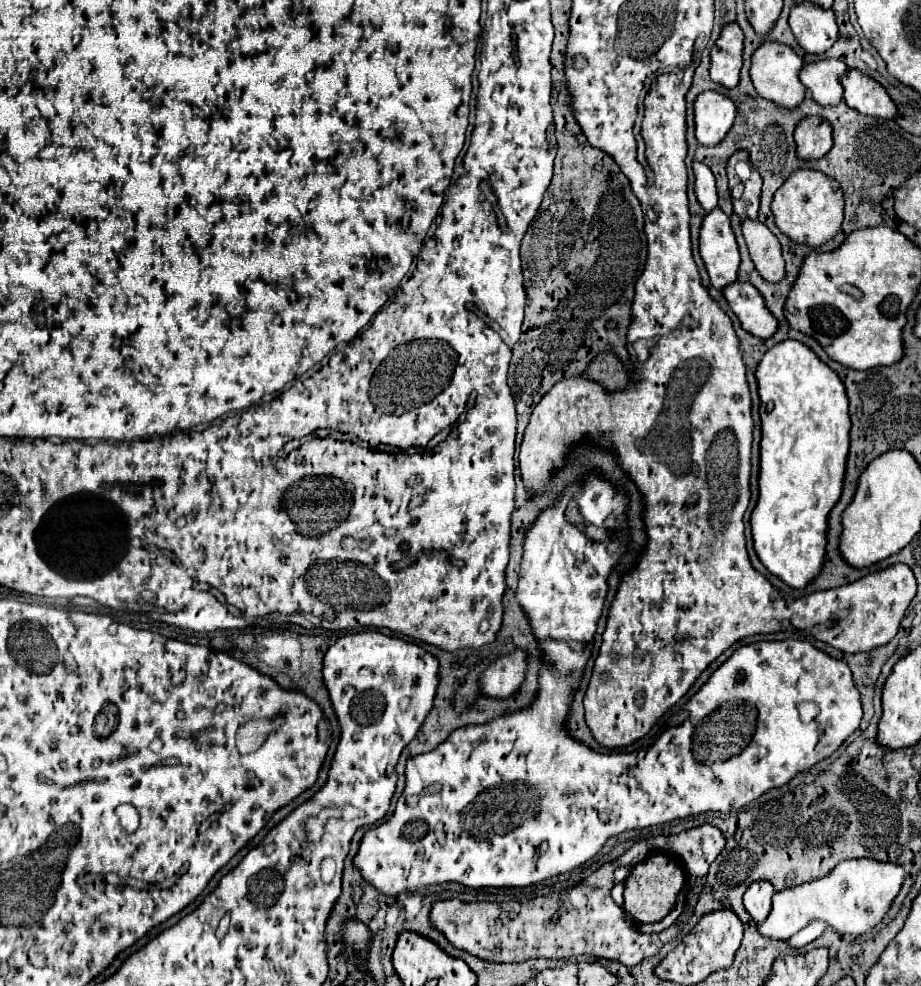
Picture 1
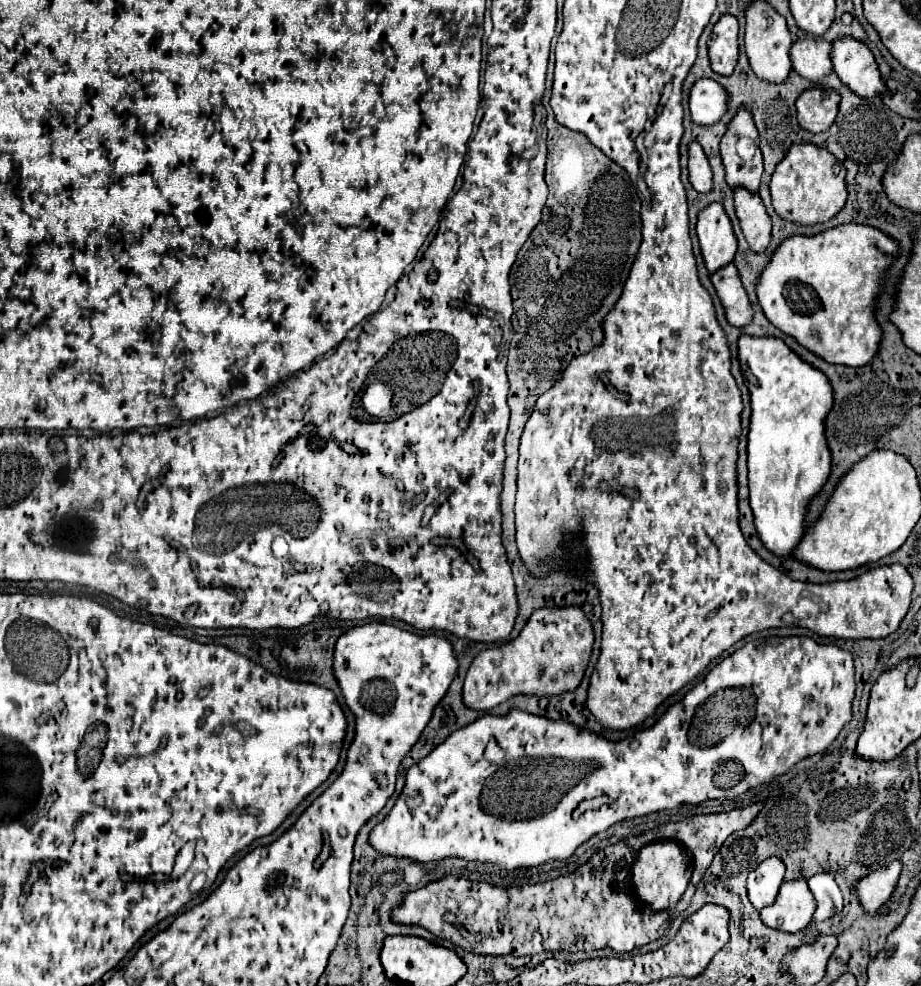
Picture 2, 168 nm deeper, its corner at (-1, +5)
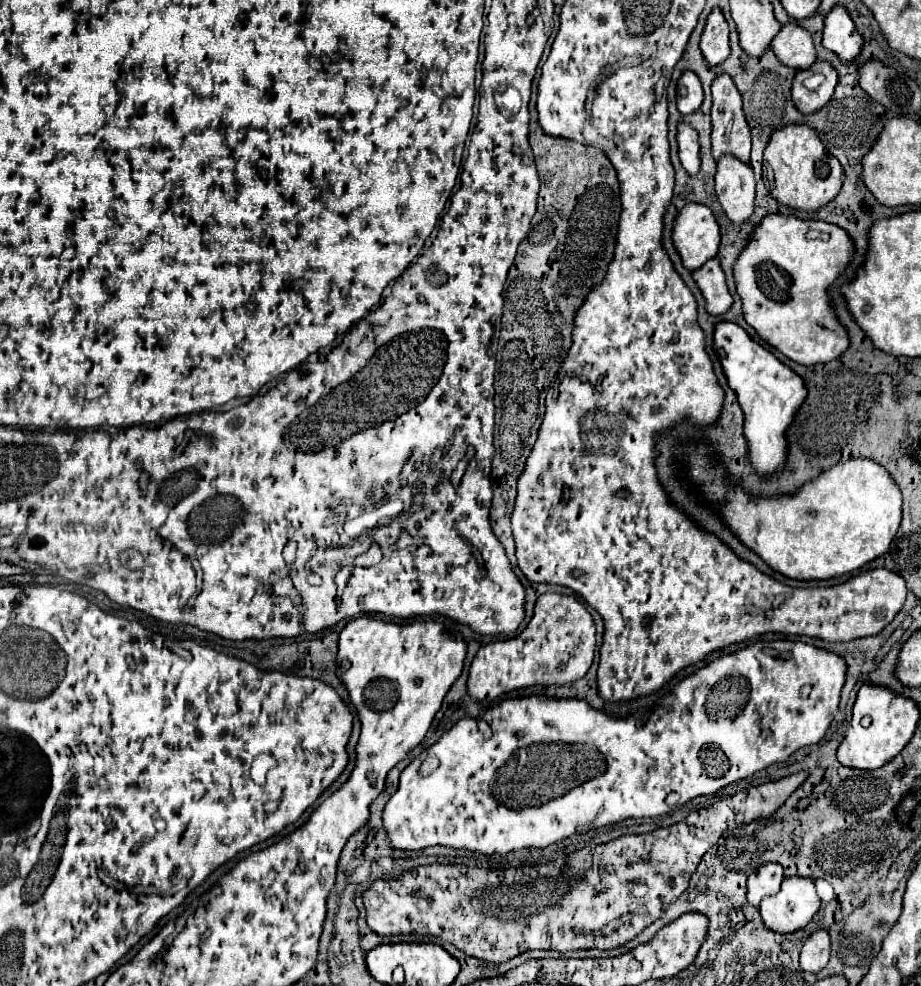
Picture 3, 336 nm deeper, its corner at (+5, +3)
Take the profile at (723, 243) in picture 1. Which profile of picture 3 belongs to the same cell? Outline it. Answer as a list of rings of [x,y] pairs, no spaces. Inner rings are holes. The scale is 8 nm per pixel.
[[[687,203],[673,221],[673,245],[689,271],[713,259],[719,251],[719,225],[707,205]]]

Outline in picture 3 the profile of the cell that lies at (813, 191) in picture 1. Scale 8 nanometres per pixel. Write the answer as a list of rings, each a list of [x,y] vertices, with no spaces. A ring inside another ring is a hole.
[[[795,123],[791,127],[777,129],[769,137],[763,155],[763,183],[781,205],[801,211],[817,211],[839,193],[843,167],[831,153],[825,151],[825,145],[811,127]]]

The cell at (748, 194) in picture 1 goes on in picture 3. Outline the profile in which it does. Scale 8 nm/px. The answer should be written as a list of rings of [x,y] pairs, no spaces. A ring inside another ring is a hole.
[[[727,73],[717,75],[711,85],[713,105],[711,105],[711,143],[713,157],[729,153],[737,159],[749,163],[751,137],[749,127],[741,109],[741,93],[737,91],[733,79]]]

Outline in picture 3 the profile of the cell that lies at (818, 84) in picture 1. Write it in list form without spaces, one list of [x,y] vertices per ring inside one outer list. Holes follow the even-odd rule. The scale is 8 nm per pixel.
[[[795,21],[781,27],[779,35],[771,43],[777,59],[793,69],[807,69],[817,59],[817,51],[811,33],[799,27]]]

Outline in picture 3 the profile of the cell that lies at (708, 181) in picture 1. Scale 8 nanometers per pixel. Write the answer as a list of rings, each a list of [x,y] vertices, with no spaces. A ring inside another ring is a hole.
[[[679,121],[677,125],[677,143],[679,143],[679,159],[689,175],[695,175],[699,171],[699,141],[697,131],[685,123]]]

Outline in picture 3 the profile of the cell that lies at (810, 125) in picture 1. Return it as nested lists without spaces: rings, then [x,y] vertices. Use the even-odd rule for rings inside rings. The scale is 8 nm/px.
[[[817,59],[817,61],[813,63],[813,67],[797,71],[795,77],[793,77],[793,89],[791,89],[793,101],[795,101],[797,109],[803,111],[805,115],[819,111],[819,109],[831,99],[833,89],[835,89],[835,85],[837,85],[837,79],[839,79],[839,75],[837,75],[837,71],[831,67],[829,61],[819,61],[819,59]],[[815,71],[823,73],[823,75],[825,75],[825,81],[823,81],[823,85],[819,85],[815,91],[809,91],[809,89],[805,89],[803,79],[807,79],[809,75],[813,75]]]

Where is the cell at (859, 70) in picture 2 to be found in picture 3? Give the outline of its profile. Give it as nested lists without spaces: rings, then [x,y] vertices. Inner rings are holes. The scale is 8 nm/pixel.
[[[841,3],[833,5],[831,11],[825,15],[823,45],[847,63],[855,61],[863,47],[863,37],[857,33],[849,11]]]

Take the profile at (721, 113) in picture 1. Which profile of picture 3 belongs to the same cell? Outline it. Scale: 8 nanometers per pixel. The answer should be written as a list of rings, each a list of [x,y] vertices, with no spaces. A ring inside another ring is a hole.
[[[685,71],[677,83],[677,109],[681,115],[695,113],[703,101],[701,81],[693,71]]]

